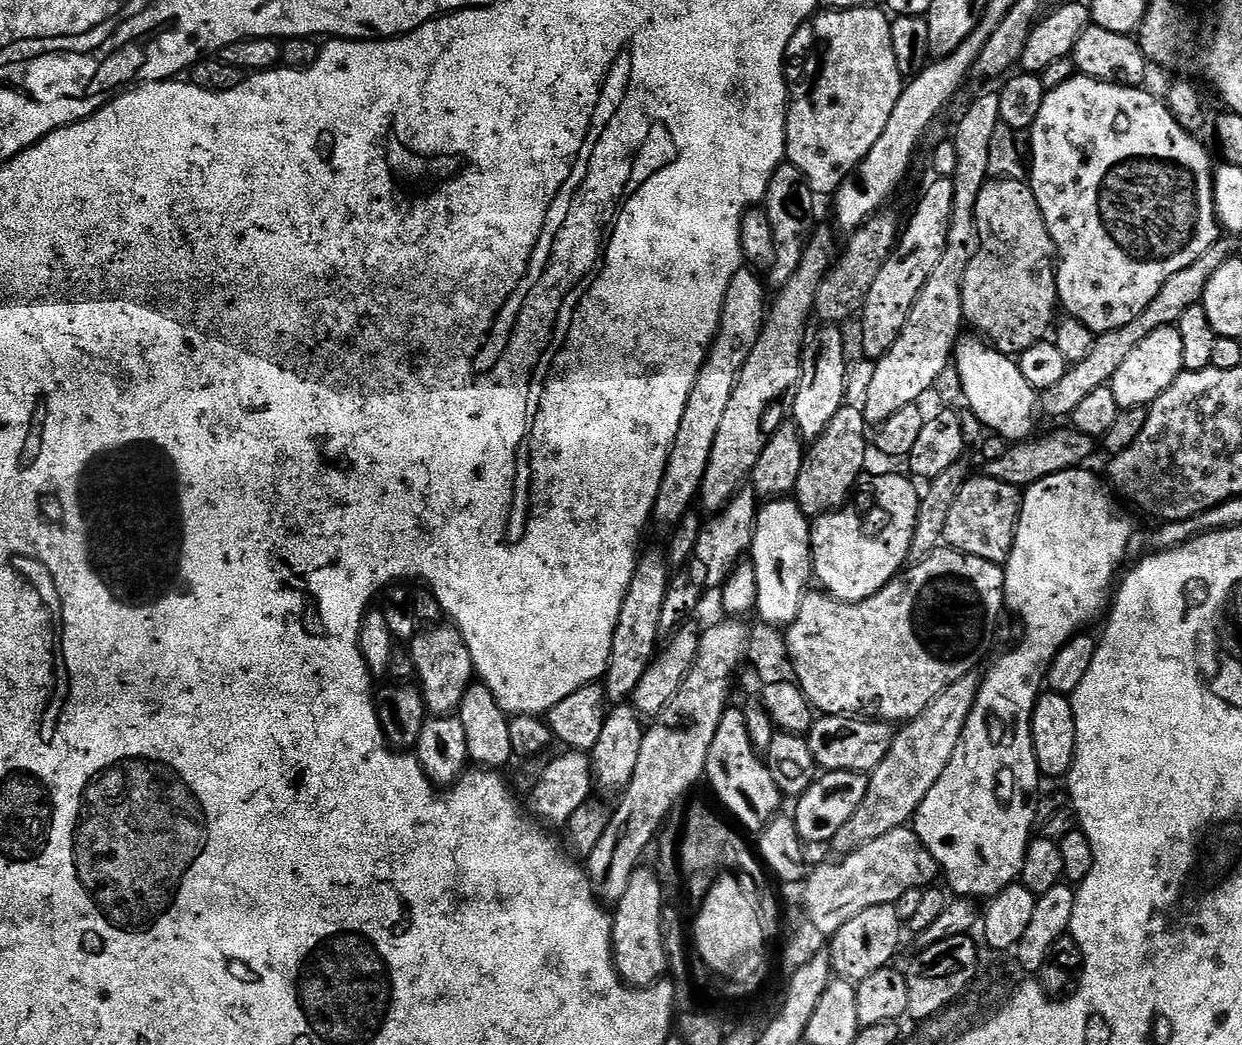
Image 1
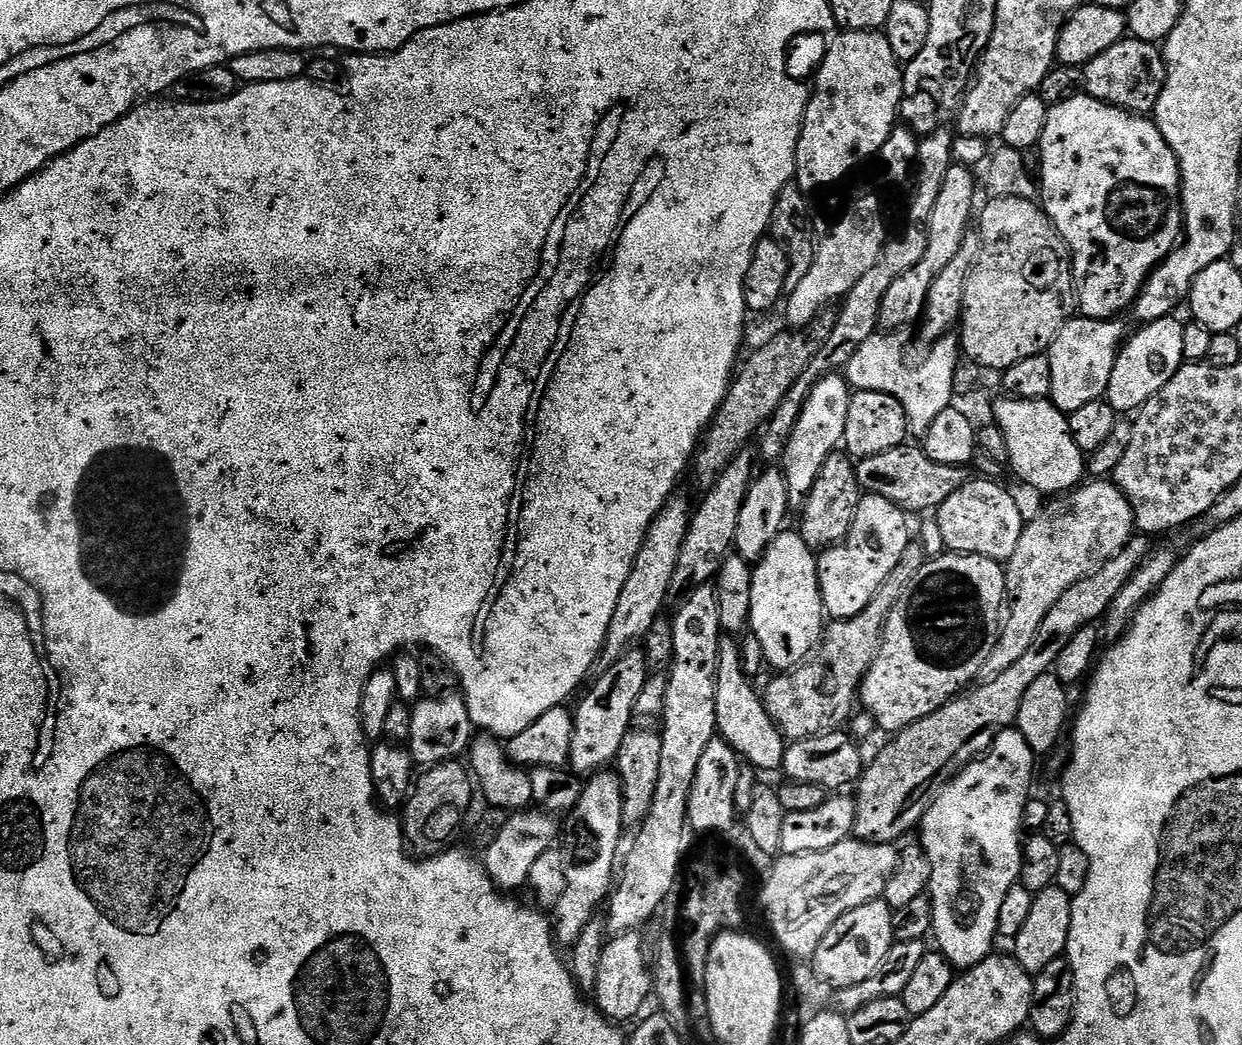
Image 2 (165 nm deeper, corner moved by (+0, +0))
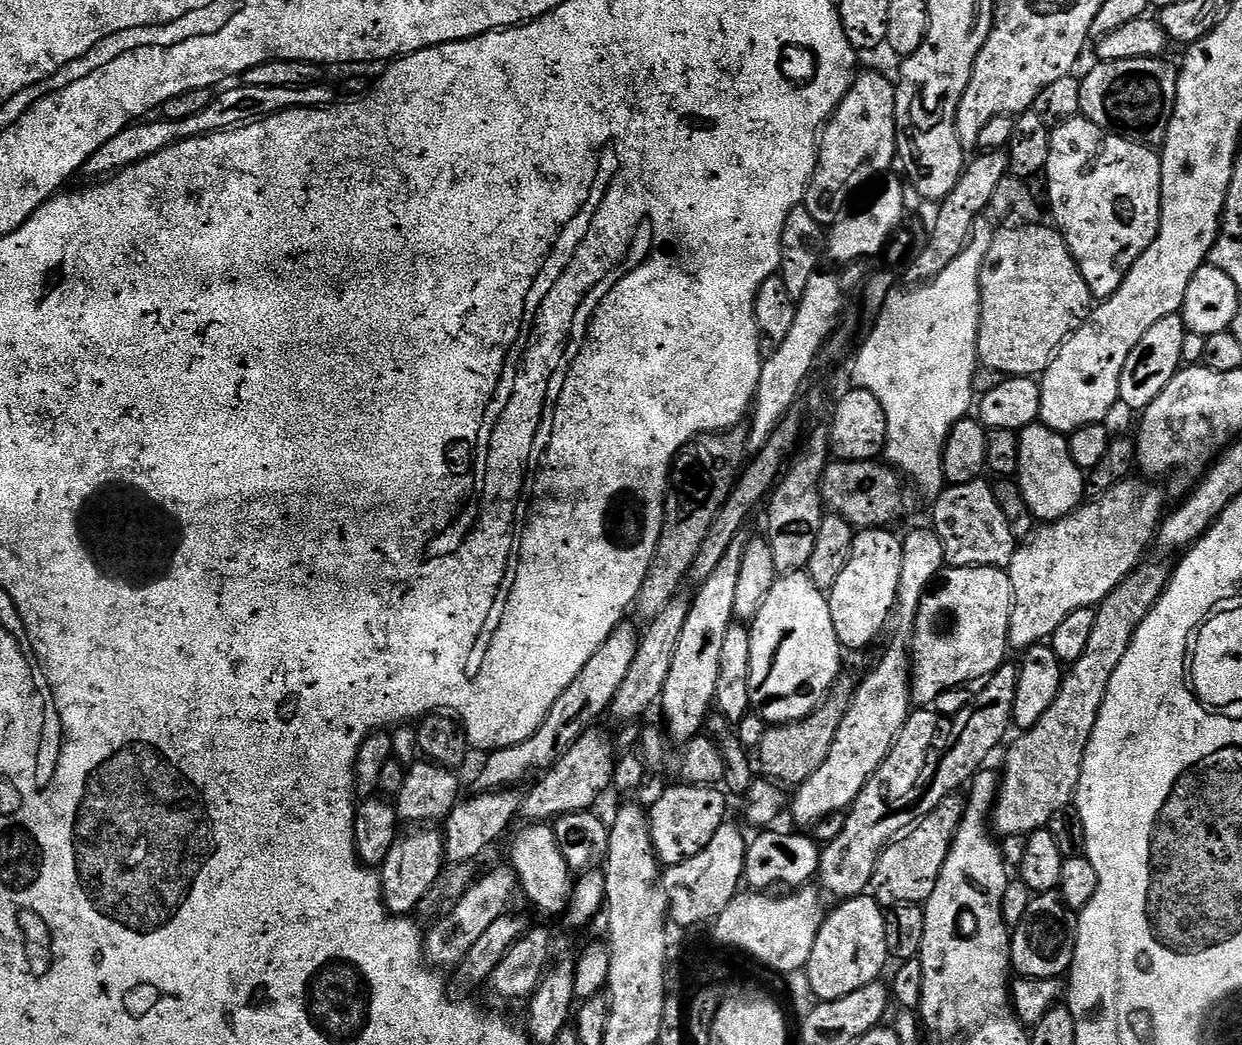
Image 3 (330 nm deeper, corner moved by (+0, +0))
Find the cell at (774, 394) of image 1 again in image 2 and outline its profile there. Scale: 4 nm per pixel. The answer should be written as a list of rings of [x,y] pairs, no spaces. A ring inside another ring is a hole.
[[[751,451],[739,452],[717,476],[714,486],[703,493],[704,501],[695,505],[692,520],[688,523],[686,542],[678,554],[678,567],[670,578],[669,601],[683,602],[694,590],[712,584],[722,562],[733,551],[738,530],[738,514],[754,479]],[[676,600],[676,601],[675,601]]]

